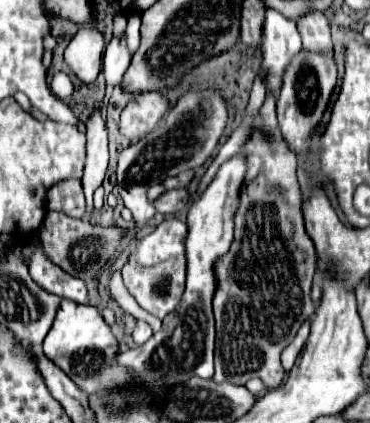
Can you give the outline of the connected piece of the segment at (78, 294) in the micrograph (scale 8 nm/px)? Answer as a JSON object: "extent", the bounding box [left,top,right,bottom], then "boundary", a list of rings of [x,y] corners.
{"extent":[29,247,89,303],"boundary":[[[41,247],[31,259],[29,273],[33,275],[33,281],[47,293],[53,293],[61,299],[71,299],[75,303],[89,303],[85,283],[73,275],[67,275],[59,267],[53,267],[53,263],[49,263],[45,255],[41,255]]]}

